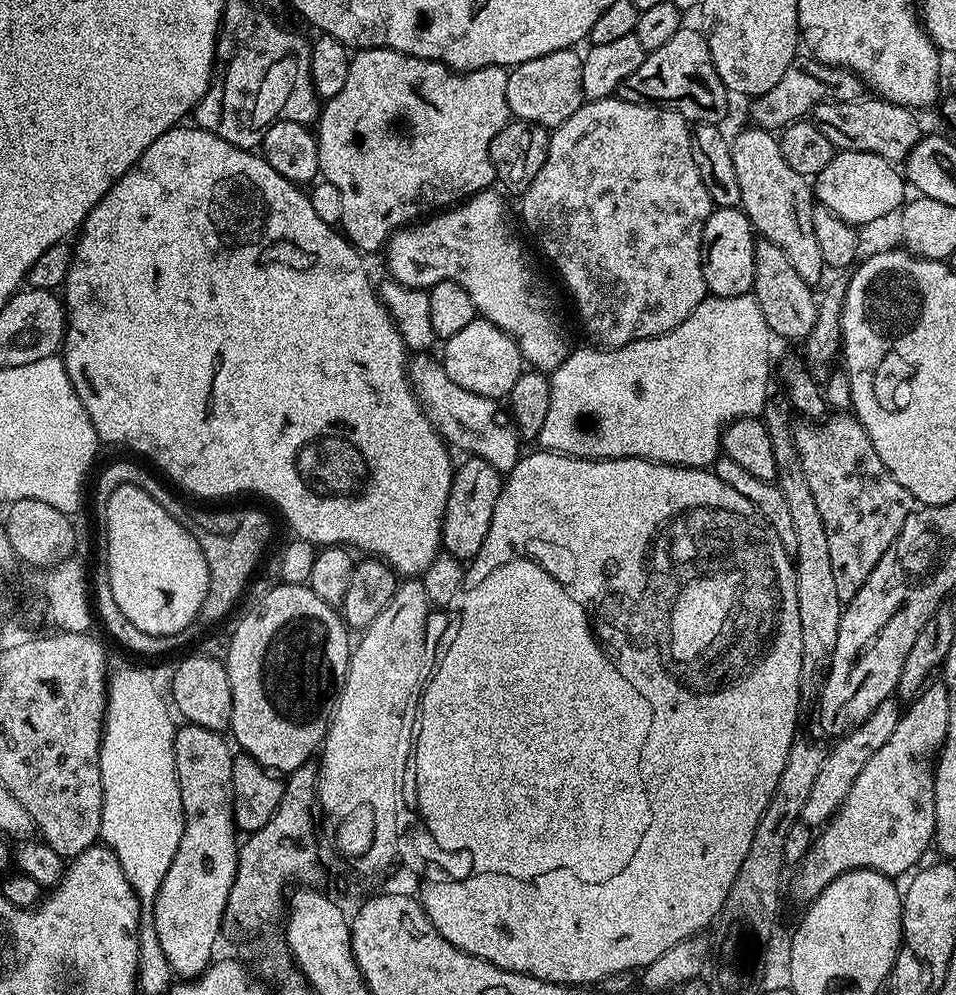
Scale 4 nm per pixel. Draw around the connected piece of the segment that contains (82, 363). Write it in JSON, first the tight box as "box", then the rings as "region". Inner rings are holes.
{"box":[62,126,454,578],"region":[[[177,126],[162,134],[155,142],[140,155],[139,160],[128,169],[116,185],[95,204],[90,214],[84,220],[82,231],[79,233],[80,241],[75,241],[72,254],[72,265],[66,274],[62,285],[62,299],[68,314],[68,329],[64,332],[64,347],[62,359],[66,372],[82,406],[86,406],[86,414],[90,414],[90,422],[94,422],[94,430],[105,445],[125,444],[144,456],[149,456],[174,483],[196,496],[232,496],[235,492],[257,492],[260,496],[269,496],[276,503],[278,511],[284,515],[284,520],[293,528],[295,535],[301,540],[308,540],[317,546],[339,544],[349,549],[361,548],[361,553],[371,554],[375,559],[384,560],[396,571],[400,578],[420,578],[424,572],[436,561],[441,551],[441,532],[444,526],[444,512],[447,510],[448,495],[451,492],[454,463],[453,453],[449,445],[444,443],[443,437],[436,432],[436,427],[428,421],[424,407],[412,390],[412,382],[408,379],[410,356],[404,346],[404,339],[392,321],[392,315],[380,302],[377,289],[372,288],[368,281],[368,268],[364,265],[365,257],[348,241],[343,231],[331,228],[320,217],[318,209],[312,205],[312,200],[307,196],[303,187],[291,184],[274,166],[265,162],[263,155],[247,148],[239,148],[226,142],[216,132],[208,132],[205,128],[195,126]]]}

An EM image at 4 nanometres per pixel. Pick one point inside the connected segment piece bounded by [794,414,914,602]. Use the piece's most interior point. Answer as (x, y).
(863, 507)

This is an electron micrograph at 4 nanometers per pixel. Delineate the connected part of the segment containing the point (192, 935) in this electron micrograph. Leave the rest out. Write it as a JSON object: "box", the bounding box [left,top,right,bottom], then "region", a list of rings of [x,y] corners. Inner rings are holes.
{"box":[150,722,240,978],"region":[[[187,722],[177,727],[174,738],[176,777],[180,783],[184,811],[184,833],[182,842],[178,842],[178,854],[174,854],[174,862],[170,862],[170,870],[166,870],[166,878],[162,878],[162,886],[158,886],[158,894],[151,901],[150,923],[156,928],[162,954],[166,954],[166,962],[170,962],[173,973],[180,978],[198,977],[213,963],[217,955],[216,939],[222,936],[224,927],[224,911],[230,898],[230,886],[234,886],[234,874],[240,853],[240,844],[236,840],[238,829],[232,816],[234,752],[228,749],[229,741],[224,741],[224,738],[219,732]]]}

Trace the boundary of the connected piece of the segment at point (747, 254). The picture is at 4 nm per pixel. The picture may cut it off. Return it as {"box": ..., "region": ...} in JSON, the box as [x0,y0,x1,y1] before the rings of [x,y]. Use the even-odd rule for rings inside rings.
{"box":[702,208,757,296],"region":[[[716,208],[706,218],[706,226],[702,230],[702,250],[704,251],[704,281],[709,293],[714,296],[747,296],[752,292],[754,282],[754,250],[756,249],[757,233],[754,231],[750,218],[743,208]]]}

